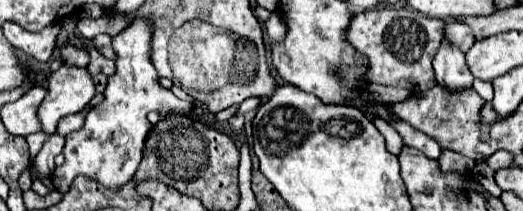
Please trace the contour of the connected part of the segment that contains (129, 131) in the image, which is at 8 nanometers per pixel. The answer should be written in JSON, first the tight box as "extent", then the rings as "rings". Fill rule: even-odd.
{"extent":[53,18,195,194],"rings":[[[135,18],[121,34],[113,38],[113,48],[117,52],[117,60],[115,60],[117,72],[107,82],[105,100],[87,112],[83,128],[65,136],[65,148],[63,148],[65,164],[53,172],[55,190],[65,194],[71,187],[73,178],[79,174],[111,190],[123,188],[127,182],[133,180],[143,160],[145,140],[153,128],[151,122],[147,120],[147,114],[155,111],[166,115],[183,115],[195,110],[193,102],[179,100],[177,96],[171,94],[171,90],[165,90],[159,84],[157,70],[151,62],[151,36],[153,36],[153,22],[149,22],[149,18]],[[113,134],[127,134],[127,142],[115,144]]]}

